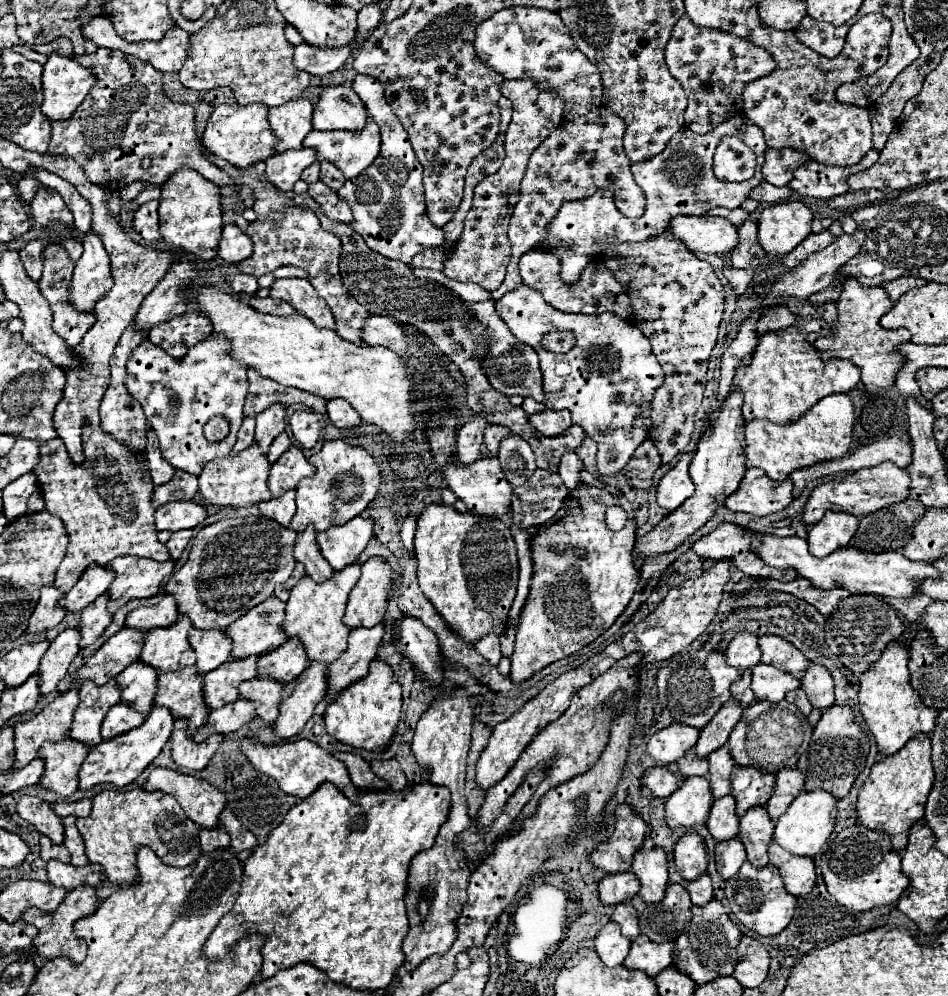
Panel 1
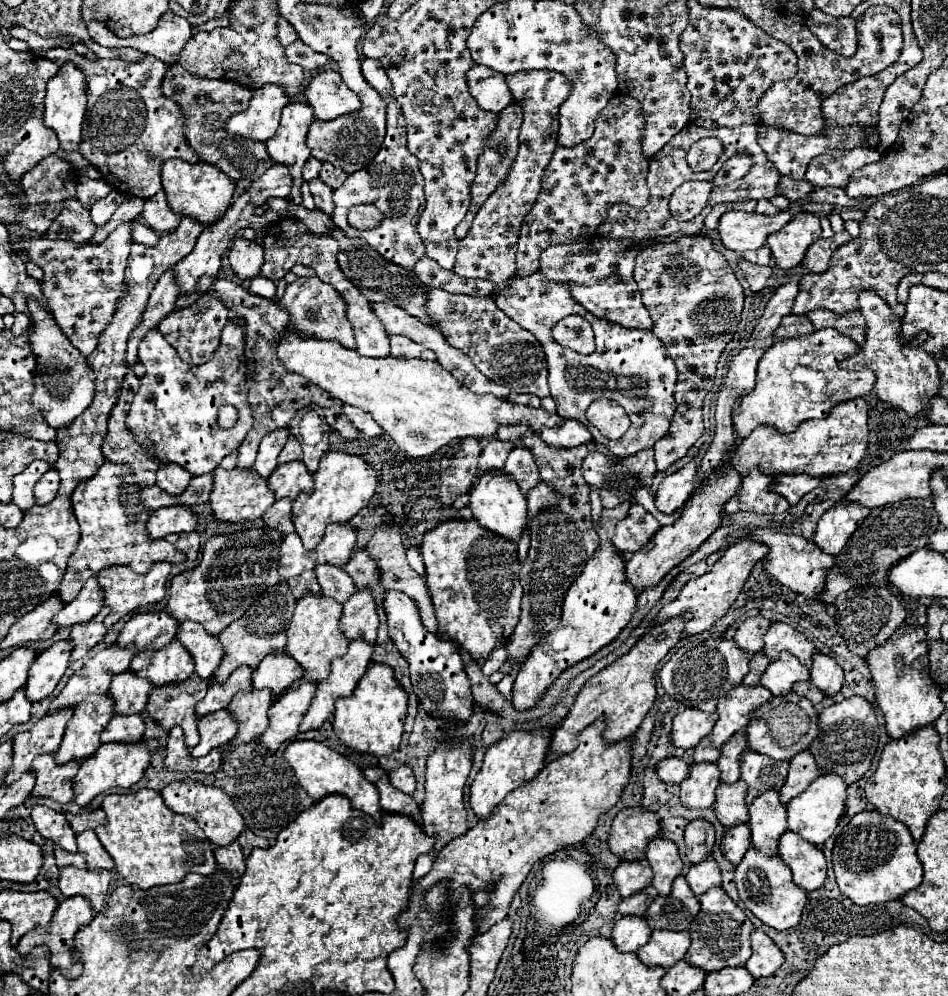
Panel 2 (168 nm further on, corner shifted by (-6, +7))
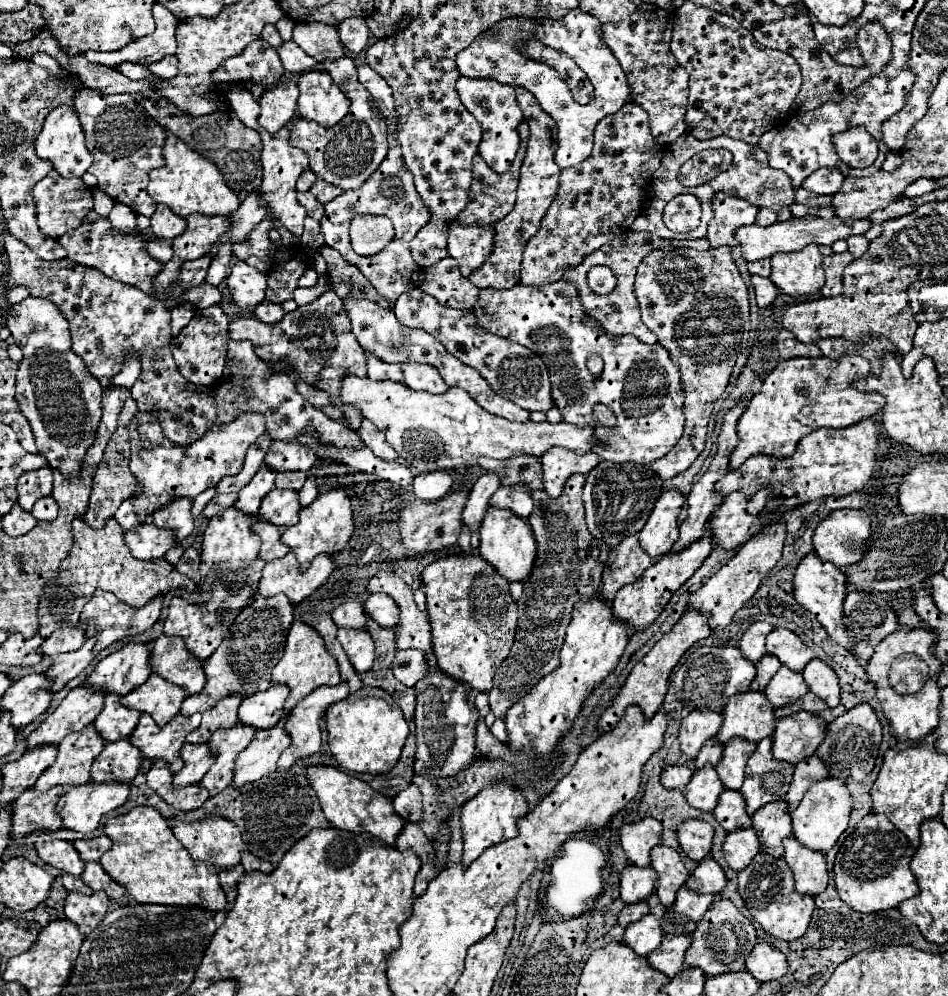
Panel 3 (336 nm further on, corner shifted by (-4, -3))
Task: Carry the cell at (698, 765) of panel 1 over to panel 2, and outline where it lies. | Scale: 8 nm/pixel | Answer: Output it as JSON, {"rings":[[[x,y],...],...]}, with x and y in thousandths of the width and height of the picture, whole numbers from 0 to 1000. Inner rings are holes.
{"rings":[[[743,740],[736,750],[732,750],[732,764],[734,766],[753,766],[753,764],[757,764],[757,760],[759,760],[759,754],[749,750],[747,740]]]}

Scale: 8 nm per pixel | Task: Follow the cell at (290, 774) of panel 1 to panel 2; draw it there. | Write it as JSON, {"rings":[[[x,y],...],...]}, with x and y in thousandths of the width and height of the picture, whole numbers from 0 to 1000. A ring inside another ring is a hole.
{"rings":[[[321,742],[321,744],[306,744],[302,754],[297,756],[297,760],[302,760],[302,764],[306,766],[306,770],[310,772],[314,786],[319,788],[319,792],[323,792],[323,796],[331,802],[338,804],[340,800],[348,798],[348,796],[359,796],[365,798],[369,802],[369,806],[373,808],[373,812],[380,812],[388,818],[392,818],[397,824],[401,824],[401,804],[399,804],[399,792],[395,790],[395,786],[390,786],[382,772],[376,770],[367,760],[354,756],[352,752],[344,750],[338,744],[329,744],[329,742]]]}

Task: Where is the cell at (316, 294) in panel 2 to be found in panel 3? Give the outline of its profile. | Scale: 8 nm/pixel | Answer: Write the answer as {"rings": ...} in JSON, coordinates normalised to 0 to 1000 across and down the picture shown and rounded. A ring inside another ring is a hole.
{"rings":[[[352,292],[342,294],[331,304],[316,308],[310,314],[302,314],[300,320],[289,326],[274,324],[272,320],[266,318],[245,320],[241,336],[247,342],[264,340],[270,356],[281,364],[291,364],[291,360],[304,360],[304,364],[308,364],[308,368],[316,372],[316,381],[321,381],[329,389],[344,393],[348,405],[361,411],[363,423],[373,433],[380,431],[380,421],[384,421],[382,413],[376,413],[376,409],[363,409],[363,405],[359,405],[357,401],[359,401],[359,381],[363,374],[367,377],[371,374],[376,379],[388,379],[386,354],[376,344],[376,338],[369,332],[367,316],[363,314],[361,308],[361,300]]]}

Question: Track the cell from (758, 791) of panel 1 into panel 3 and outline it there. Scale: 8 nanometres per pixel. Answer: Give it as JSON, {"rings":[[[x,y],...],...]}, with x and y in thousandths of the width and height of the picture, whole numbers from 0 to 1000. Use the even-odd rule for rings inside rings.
{"rings":[[[814,740],[800,746],[795,758],[787,768],[787,782],[781,796],[787,802],[789,816],[797,816],[812,804],[827,802],[835,786],[838,768],[821,764],[814,758]]]}

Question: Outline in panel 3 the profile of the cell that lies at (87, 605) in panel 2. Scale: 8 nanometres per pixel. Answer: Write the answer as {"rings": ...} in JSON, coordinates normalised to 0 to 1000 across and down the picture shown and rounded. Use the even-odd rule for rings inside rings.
{"rings":[[[80,628],[80,630],[65,630],[61,634],[57,634],[51,642],[46,642],[46,646],[42,648],[42,656],[57,660],[63,656],[72,656],[72,654],[80,654],[82,650],[86,650],[86,646],[91,644],[89,640],[89,630]]]}

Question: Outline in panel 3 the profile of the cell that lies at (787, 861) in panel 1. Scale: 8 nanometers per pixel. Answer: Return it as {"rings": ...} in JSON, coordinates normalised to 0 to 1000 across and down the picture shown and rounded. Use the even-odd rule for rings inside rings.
{"rings":[[[838,840],[827,842],[827,852],[827,862],[840,881],[840,895],[857,901],[867,897],[873,889],[873,870],[869,856],[848,850]]]}

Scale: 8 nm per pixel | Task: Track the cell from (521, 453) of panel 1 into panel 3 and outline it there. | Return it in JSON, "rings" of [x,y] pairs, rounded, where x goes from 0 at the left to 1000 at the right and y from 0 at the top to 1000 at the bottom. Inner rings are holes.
{"rings":[[[553,487],[527,489],[517,501],[517,509],[536,511],[542,517],[546,517],[549,521],[555,521],[561,515],[563,503],[561,503],[561,497],[559,497],[557,489],[553,489]]]}

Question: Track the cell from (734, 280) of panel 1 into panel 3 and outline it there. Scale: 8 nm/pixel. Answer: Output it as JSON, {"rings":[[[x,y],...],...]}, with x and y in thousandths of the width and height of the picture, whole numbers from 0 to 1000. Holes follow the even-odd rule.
{"rings":[[[795,276],[793,278],[793,286],[795,286],[795,292],[797,292],[800,308],[810,308],[819,300],[819,296],[821,296],[821,290],[819,290],[819,286],[812,280]]]}

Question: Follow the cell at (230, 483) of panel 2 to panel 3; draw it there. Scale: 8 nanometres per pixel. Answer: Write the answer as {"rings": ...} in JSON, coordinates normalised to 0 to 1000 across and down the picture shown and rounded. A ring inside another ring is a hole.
{"rings":[[[249,509],[236,511],[232,517],[222,521],[222,525],[215,533],[213,553],[211,553],[211,579],[213,579],[213,583],[217,583],[217,579],[222,577],[226,567],[243,571],[243,573],[255,573],[272,559],[274,539],[266,535],[266,527],[270,523],[272,523],[272,519],[255,517]]]}

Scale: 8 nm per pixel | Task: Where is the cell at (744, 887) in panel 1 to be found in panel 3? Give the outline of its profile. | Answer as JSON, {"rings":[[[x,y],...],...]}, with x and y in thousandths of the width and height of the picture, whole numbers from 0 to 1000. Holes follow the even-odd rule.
{"rings":[[[802,854],[793,862],[793,866],[778,877],[778,895],[785,901],[793,921],[804,929],[808,937],[827,945],[838,945],[846,941],[852,933],[852,927],[859,915],[859,901],[842,899],[835,893],[838,893],[838,883],[835,883],[835,872],[831,870],[831,866],[806,854]]]}

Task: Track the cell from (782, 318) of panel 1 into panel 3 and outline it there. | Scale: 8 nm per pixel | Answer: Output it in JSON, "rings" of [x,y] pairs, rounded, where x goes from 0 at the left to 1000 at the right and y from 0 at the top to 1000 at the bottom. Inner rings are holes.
{"rings":[[[825,332],[821,342],[819,342],[819,348],[823,352],[823,358],[825,360],[838,360],[838,358],[867,358],[865,356],[865,348],[863,346],[848,346],[848,344],[842,344],[833,334]]]}

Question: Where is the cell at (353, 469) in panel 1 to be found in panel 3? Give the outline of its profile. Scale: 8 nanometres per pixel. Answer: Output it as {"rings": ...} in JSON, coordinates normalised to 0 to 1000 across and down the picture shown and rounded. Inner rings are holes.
{"rings":[[[348,491],[344,495],[338,495],[333,503],[316,513],[316,523],[308,529],[302,529],[297,535],[297,545],[306,549],[306,553],[312,557],[316,565],[316,573],[325,571],[329,561],[338,555],[354,557],[365,551],[369,539],[373,535],[373,523],[371,523],[371,507],[369,501],[361,491]]]}

